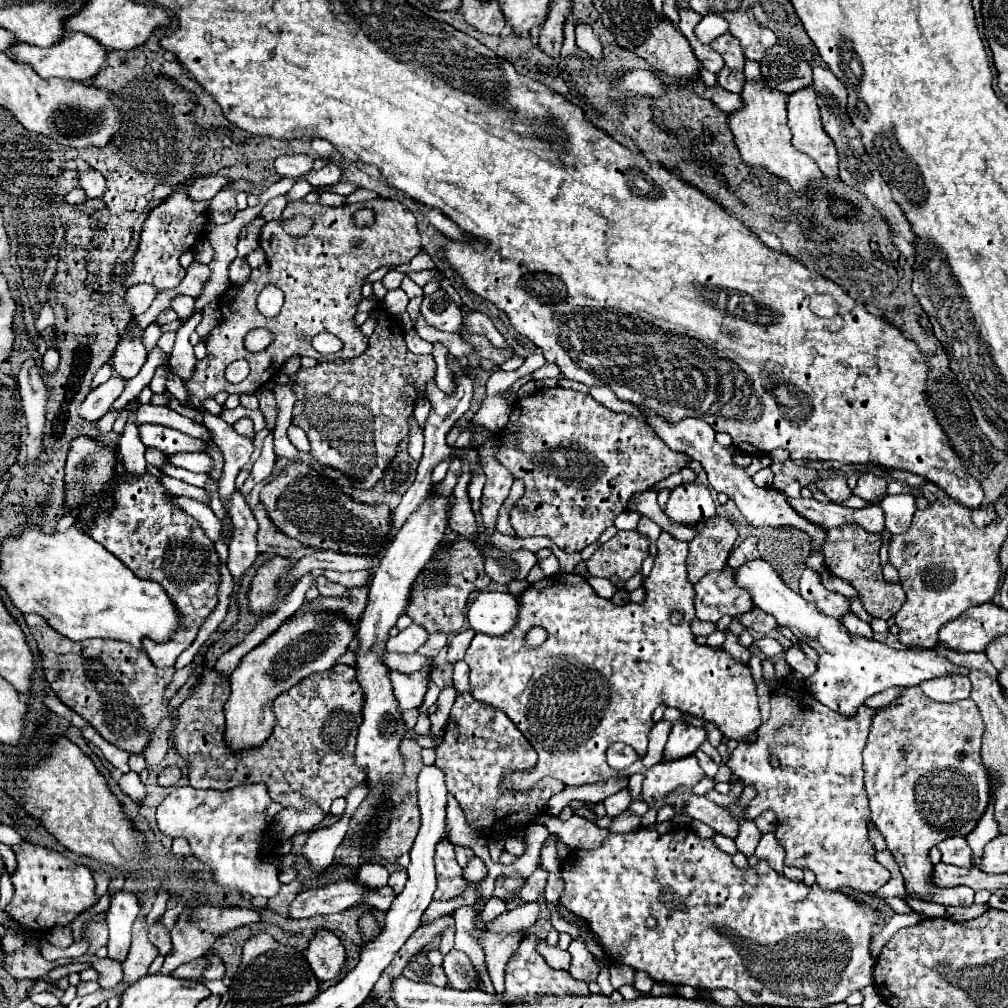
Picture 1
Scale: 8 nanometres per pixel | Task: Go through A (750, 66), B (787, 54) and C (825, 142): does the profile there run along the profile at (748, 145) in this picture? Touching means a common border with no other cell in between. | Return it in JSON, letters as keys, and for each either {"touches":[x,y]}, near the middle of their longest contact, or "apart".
{"A":{"touches":[757,80]},"B":{"touches":[777,89]},"C":{"touches":[793,143]}}

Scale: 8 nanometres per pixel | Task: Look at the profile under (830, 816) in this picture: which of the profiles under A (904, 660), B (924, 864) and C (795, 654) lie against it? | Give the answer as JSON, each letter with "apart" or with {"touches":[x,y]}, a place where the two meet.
{"A":{"touches":[828,706]},"B":{"touches":[863,770]},"C":{"touches":[789,665]}}

